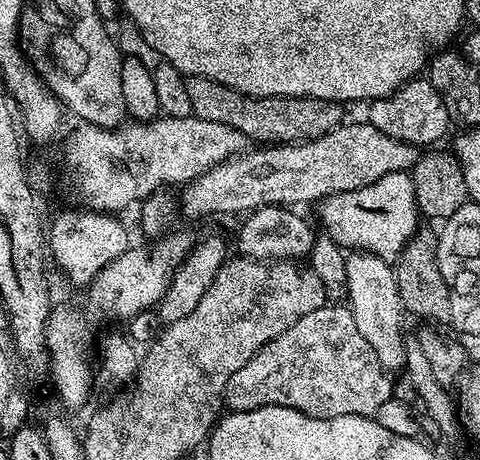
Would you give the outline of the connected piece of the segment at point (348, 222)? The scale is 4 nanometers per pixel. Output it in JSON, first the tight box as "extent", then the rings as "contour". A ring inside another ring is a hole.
{"extent":[319,171,418,263],"contour":[[[408,171],[382,175],[366,187],[332,193],[319,202],[323,232],[348,251],[367,251],[389,263],[395,262],[418,228],[418,210],[412,174]]]}

